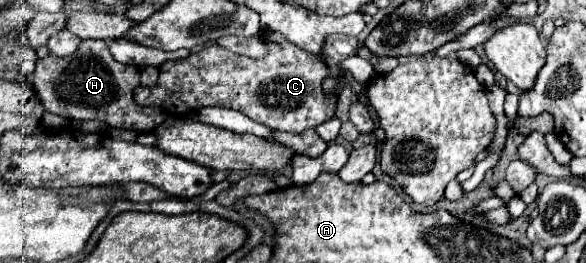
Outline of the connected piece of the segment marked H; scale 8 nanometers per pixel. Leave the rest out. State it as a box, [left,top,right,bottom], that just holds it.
[31,39,167,133]

